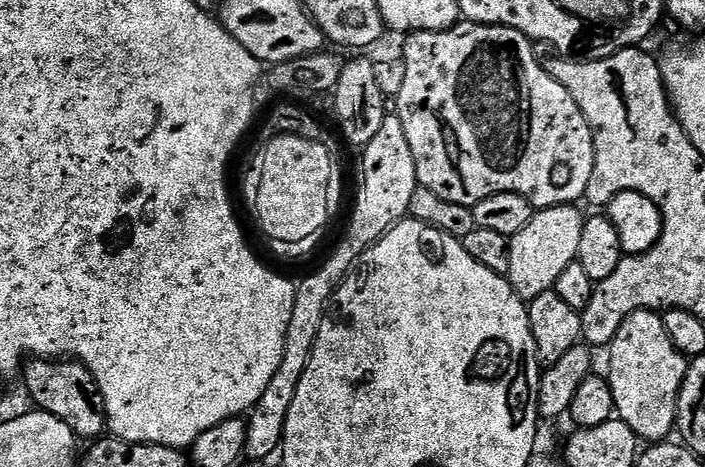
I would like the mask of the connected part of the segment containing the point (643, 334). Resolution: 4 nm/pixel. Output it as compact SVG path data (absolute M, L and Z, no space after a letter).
M656 310L630 314L622 322L622 326L618 326L618 334L614 334L607 352L608 372L606 371L606 379L614 394L615 415L624 420L626 426L630 426L630 430L634 430L634 434L641 441L667 441L671 437L668 435L673 435L676 427L676 407L680 397L680 387L688 373L689 361L674 346L674 342L670 342L670 334L666 334L663 315Z

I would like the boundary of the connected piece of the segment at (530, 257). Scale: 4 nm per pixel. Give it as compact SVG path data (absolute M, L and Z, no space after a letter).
M563 204L533 211L530 222L509 239L510 270L506 278L521 300L527 302L538 298L538 294L553 291L562 270L577 263L578 242L582 242L582 226L586 219L585 213L578 209L576 204Z

